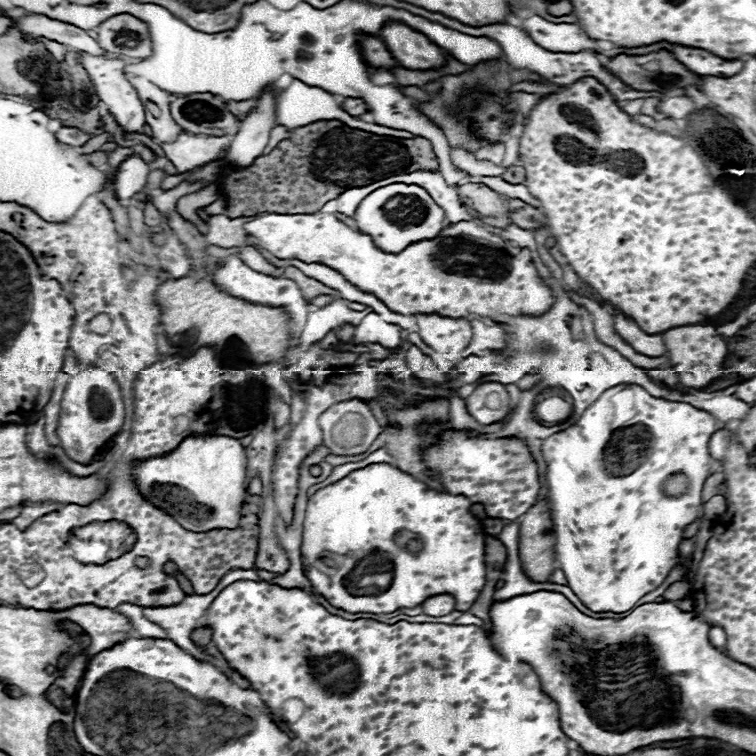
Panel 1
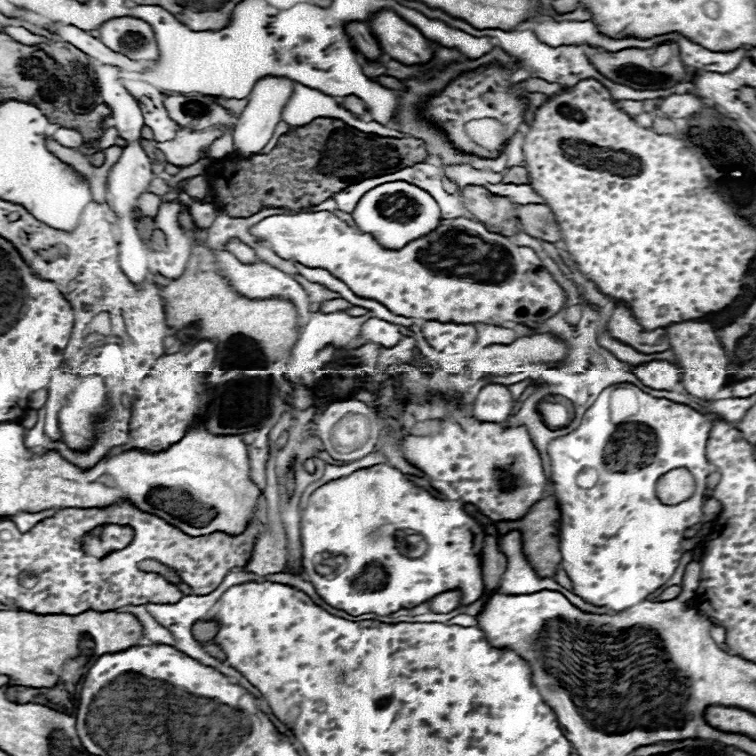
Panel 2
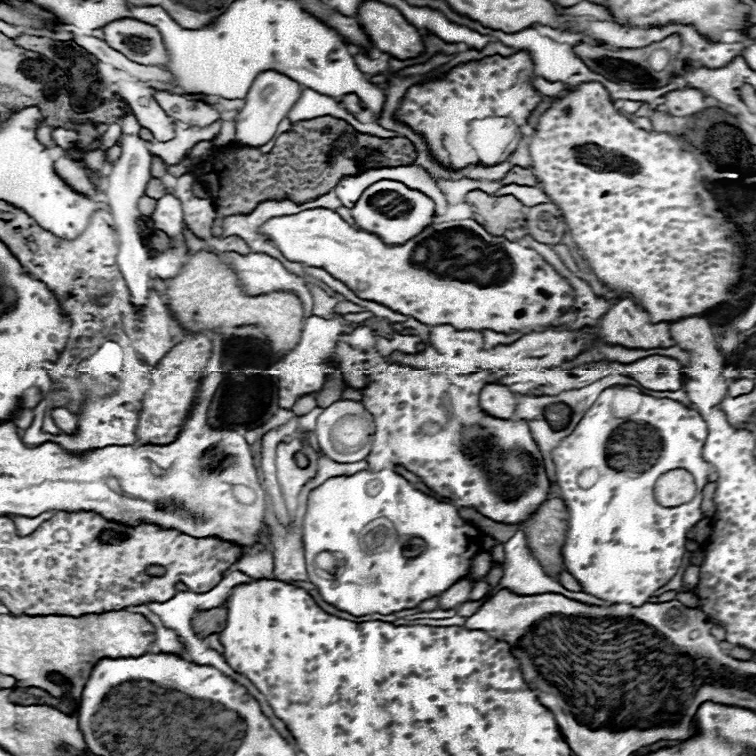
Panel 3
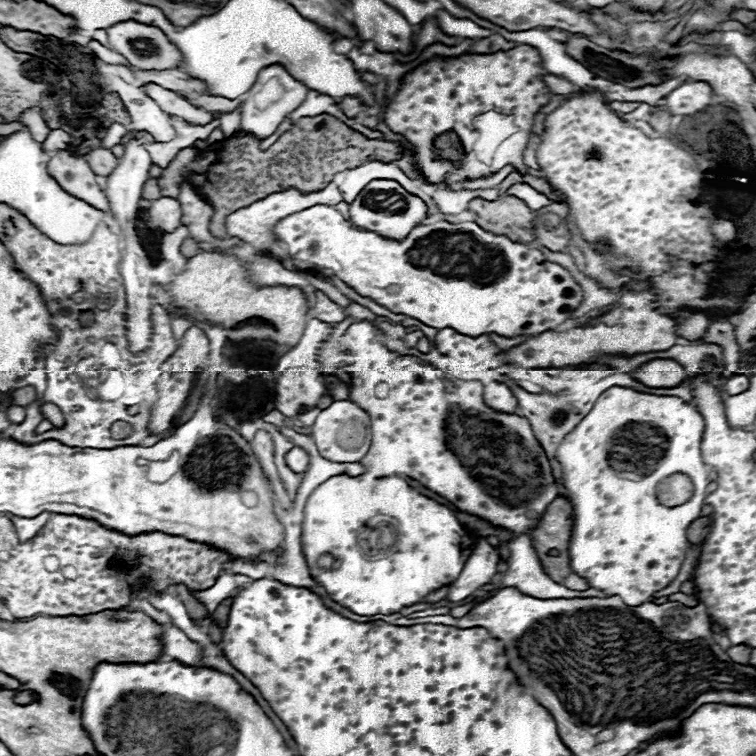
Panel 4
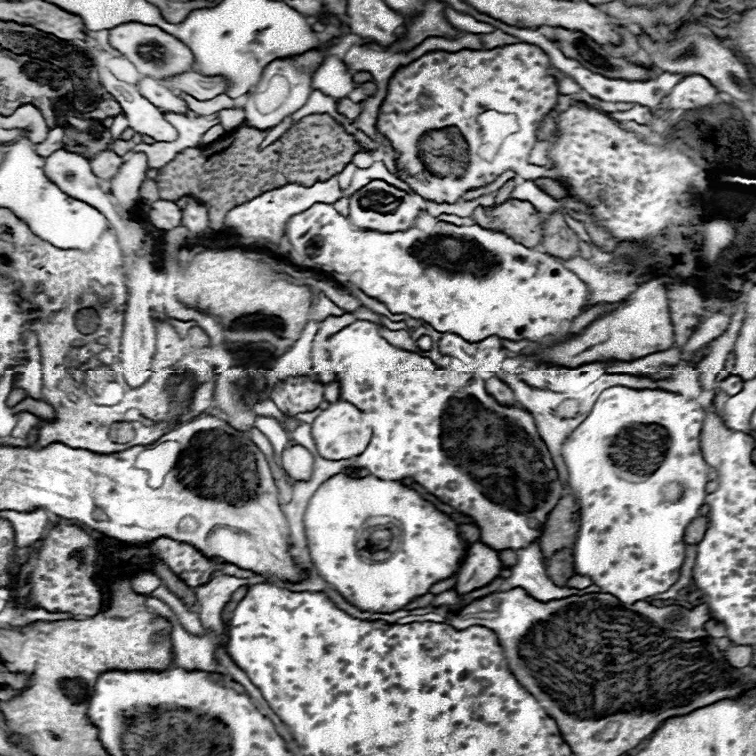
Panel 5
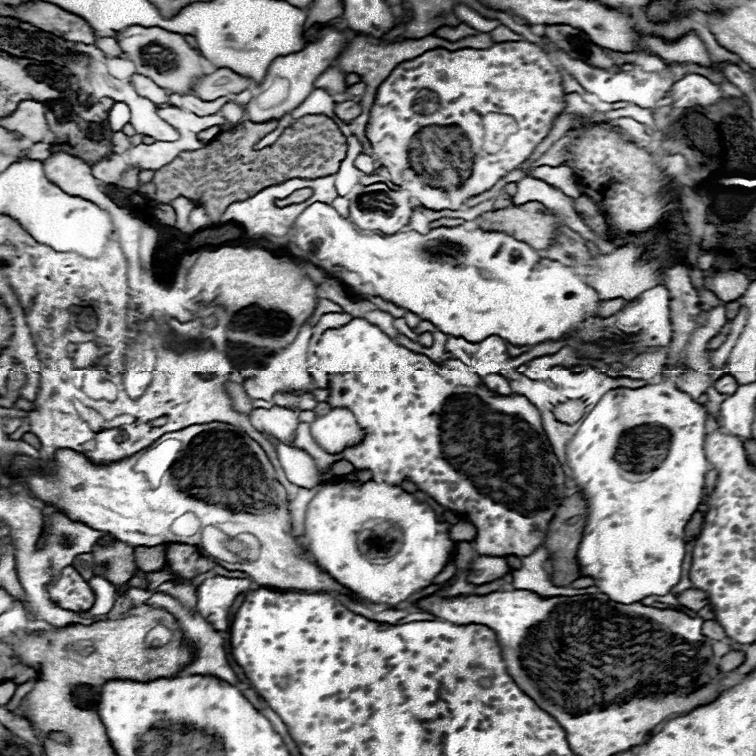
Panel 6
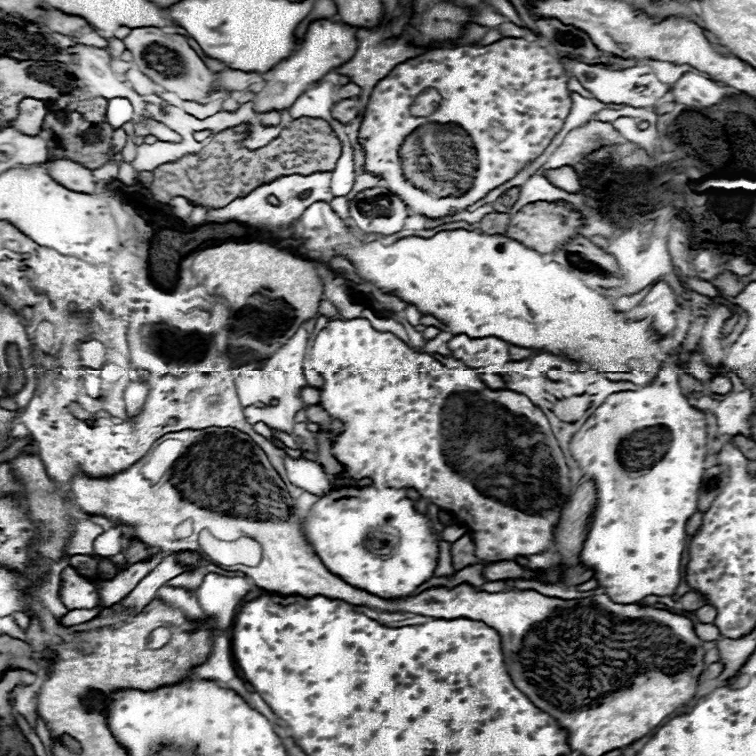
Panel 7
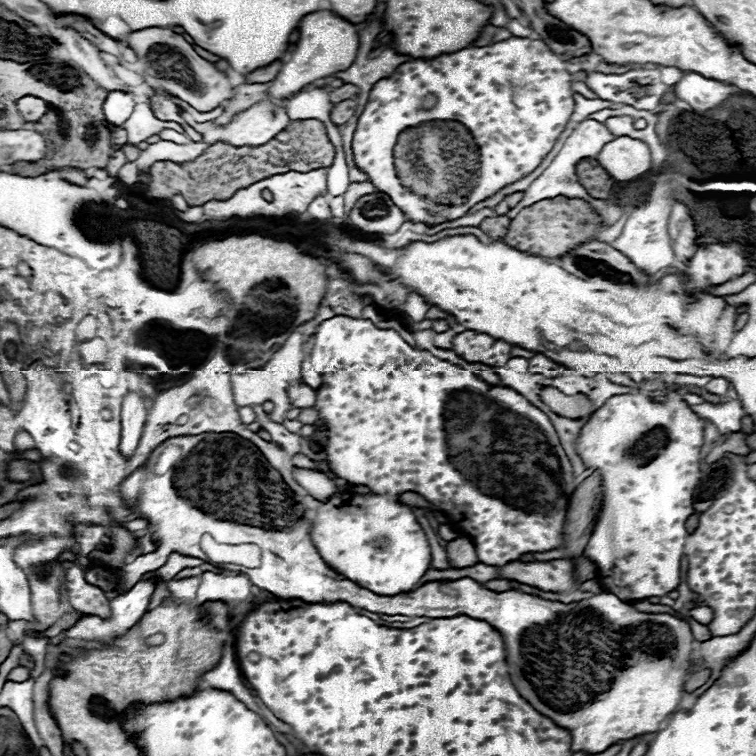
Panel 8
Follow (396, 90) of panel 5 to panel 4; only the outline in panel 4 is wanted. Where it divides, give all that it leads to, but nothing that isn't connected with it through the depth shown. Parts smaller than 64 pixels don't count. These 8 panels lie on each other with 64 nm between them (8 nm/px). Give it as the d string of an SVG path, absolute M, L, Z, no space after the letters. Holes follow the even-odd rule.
M526 44L492 54L460 54L456 58L434 56L404 74L398 92L386 106L384 122L394 134L400 134L404 144L410 148L416 168L426 182L454 188L454 184L458 184L460 180L478 180L496 174L508 164L514 168L518 162L524 164L522 154L530 140L534 116L544 104L550 102L552 96L542 76L542 58L536 48ZM514 118L520 132L517 132ZM446 130L454 130L462 138L462 146L466 150L466 158L456 168L458 174L444 174L444 166L432 154L434 136ZM515 132L512 140L500 146L500 158L496 156L494 160L494 154L501 142ZM472 146L478 160L472 158Z

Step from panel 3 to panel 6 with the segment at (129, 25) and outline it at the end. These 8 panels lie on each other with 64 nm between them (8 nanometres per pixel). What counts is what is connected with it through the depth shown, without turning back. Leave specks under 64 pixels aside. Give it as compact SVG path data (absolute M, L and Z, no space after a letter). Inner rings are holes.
M128 26L126 30L122 30L122 34L118 34L118 42L122 46L122 50L130 56L130 60L136 64L136 72L144 74L148 78L154 78L154 82L158 82L158 86L176 92L176 94L194 94L194 82L204 74L202 68L202 58L198 56L198 52L194 48L190 48L190 44L184 40L184 36L174 34L174 32L166 32L158 26Z

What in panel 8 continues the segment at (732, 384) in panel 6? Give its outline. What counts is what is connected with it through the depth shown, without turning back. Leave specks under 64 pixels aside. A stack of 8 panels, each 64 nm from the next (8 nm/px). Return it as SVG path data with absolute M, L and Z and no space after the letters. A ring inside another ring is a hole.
M712 378L712 380L706 384L704 390L710 392L710 394L718 394L718 396L722 396L722 394L726 394L726 390L728 390L728 382L722 380L722 378Z

